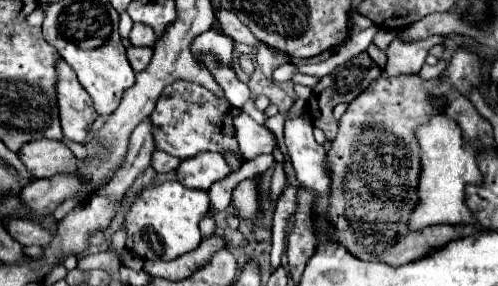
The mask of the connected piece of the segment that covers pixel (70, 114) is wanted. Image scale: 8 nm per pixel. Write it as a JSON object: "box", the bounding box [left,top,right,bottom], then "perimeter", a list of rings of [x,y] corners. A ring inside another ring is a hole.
{"box":[57,60,99,144],"perimeter":[[[63,60],[57,62],[57,104],[65,138],[87,144],[91,124],[99,114],[95,112],[93,100],[79,84],[75,72]]]}

